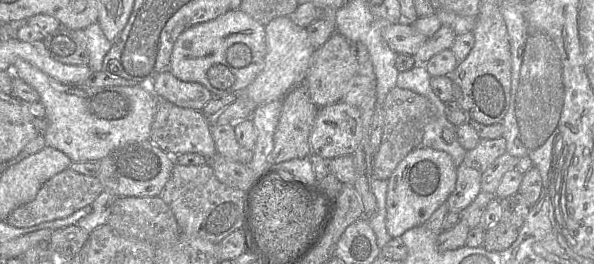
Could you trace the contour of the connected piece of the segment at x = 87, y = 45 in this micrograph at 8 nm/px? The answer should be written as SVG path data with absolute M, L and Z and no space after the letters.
M98 22L86 28L73 31L74 36L89 54L89 64L93 72L102 71L103 60L112 46Z

